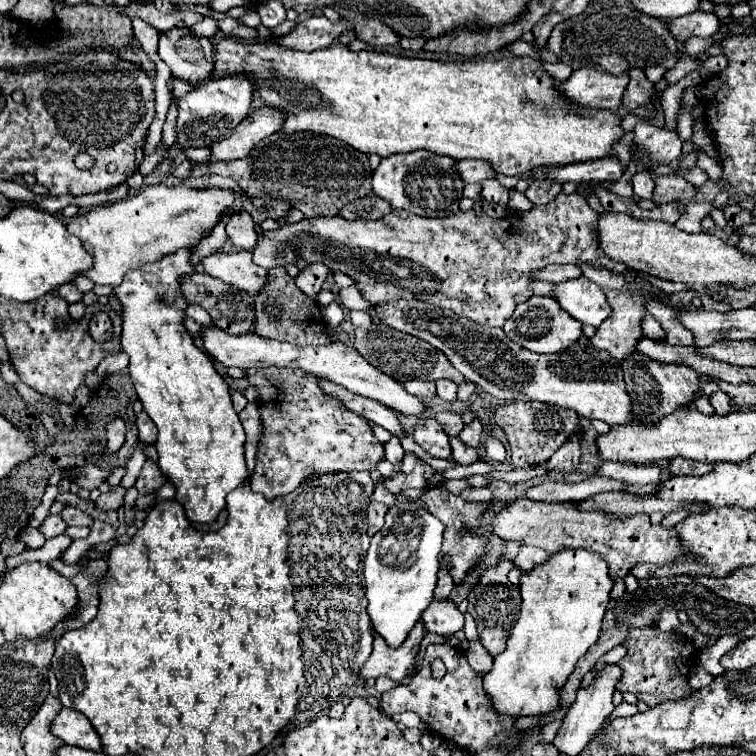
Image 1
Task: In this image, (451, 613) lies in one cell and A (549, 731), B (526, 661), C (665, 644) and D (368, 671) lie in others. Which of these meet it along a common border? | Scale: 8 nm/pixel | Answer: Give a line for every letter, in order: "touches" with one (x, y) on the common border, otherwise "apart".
A: apart
B: apart
C: apart
D: touches (423, 625)

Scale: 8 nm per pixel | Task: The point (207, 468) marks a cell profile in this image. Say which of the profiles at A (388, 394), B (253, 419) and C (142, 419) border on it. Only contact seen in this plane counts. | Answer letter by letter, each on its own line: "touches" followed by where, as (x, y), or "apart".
A: touches (208, 354)
B: touches (243, 447)
C: touches (153, 423)

